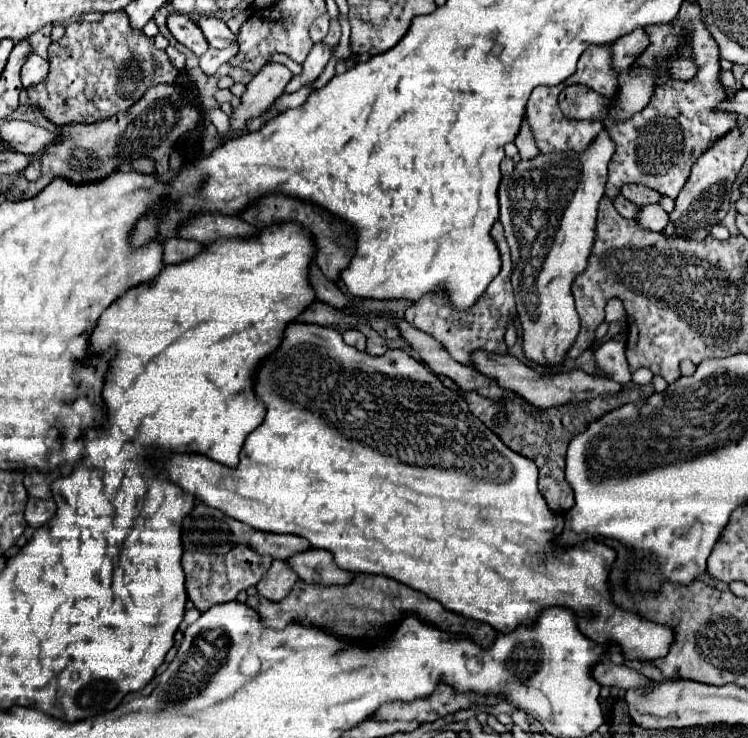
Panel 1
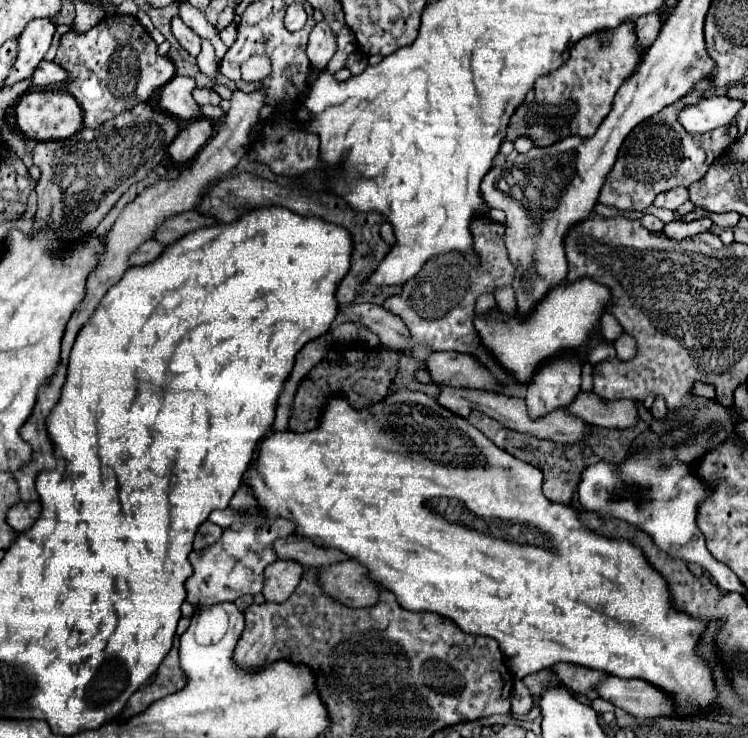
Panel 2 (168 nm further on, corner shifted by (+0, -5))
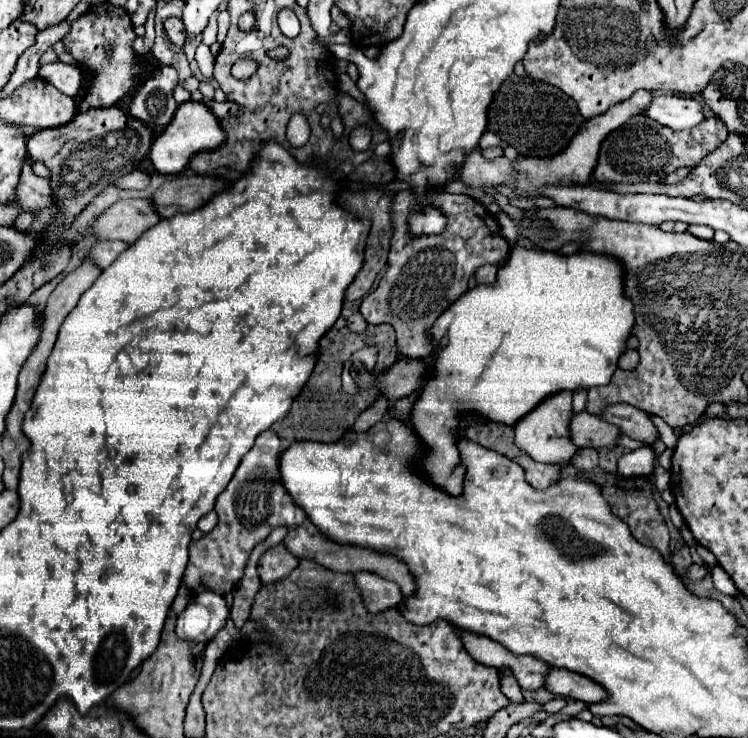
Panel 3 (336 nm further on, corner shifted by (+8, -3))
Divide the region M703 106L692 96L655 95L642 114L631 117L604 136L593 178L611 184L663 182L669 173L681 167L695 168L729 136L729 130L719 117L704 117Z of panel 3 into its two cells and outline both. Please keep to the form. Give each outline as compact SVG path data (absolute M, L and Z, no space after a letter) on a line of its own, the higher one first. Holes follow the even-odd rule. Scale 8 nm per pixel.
M665 93L655 95L642 114L660 125L680 131L696 127L704 121L703 106L692 96Z
M637 114L621 127L608 132L600 142L593 178L611 184L621 182L663 182L665 177L681 167L695 168L727 139L729 130L719 117L704 118L696 127L674 131L654 119Z

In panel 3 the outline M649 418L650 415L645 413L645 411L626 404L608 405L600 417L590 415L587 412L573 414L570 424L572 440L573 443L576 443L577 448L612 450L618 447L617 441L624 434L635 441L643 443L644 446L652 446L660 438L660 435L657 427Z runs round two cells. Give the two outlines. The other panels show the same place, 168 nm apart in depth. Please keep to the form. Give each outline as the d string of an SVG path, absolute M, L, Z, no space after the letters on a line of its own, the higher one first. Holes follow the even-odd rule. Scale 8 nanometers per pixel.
M626 404L608 405L603 410L602 418L619 427L622 434L628 435L644 446L652 446L659 439L659 431L651 421L650 415Z
M583 412L573 414L570 431L577 448L594 448L612 450L618 447L617 441L622 436L619 427L605 419Z

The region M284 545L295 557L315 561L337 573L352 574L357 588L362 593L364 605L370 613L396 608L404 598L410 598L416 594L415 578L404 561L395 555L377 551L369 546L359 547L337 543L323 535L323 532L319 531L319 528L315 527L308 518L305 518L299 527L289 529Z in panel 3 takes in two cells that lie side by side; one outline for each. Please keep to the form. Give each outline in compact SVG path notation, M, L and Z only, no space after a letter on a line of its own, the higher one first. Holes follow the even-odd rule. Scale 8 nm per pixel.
M305 518L299 527L289 529L284 539L284 545L286 545L289 552L293 553L295 557L315 561L328 567L331 571L352 575L360 572L369 572L397 583L401 588L404 598L410 598L416 594L417 586L415 578L411 574L409 566L404 561L401 561L395 555L377 551L369 546L359 547L358 545L337 543L326 537L326 535L323 535L323 532L319 531L319 528L315 527L315 524L308 518Z
M369 572L355 573L353 576L362 593L364 605L370 613L396 608L404 599L401 588L393 581Z

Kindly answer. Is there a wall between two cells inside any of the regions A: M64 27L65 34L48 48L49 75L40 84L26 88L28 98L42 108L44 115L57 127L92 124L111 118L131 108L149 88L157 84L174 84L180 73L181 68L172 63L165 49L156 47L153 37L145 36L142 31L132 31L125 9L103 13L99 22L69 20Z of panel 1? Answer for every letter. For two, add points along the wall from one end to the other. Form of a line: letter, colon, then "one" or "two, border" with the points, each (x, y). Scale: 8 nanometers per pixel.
A: one

